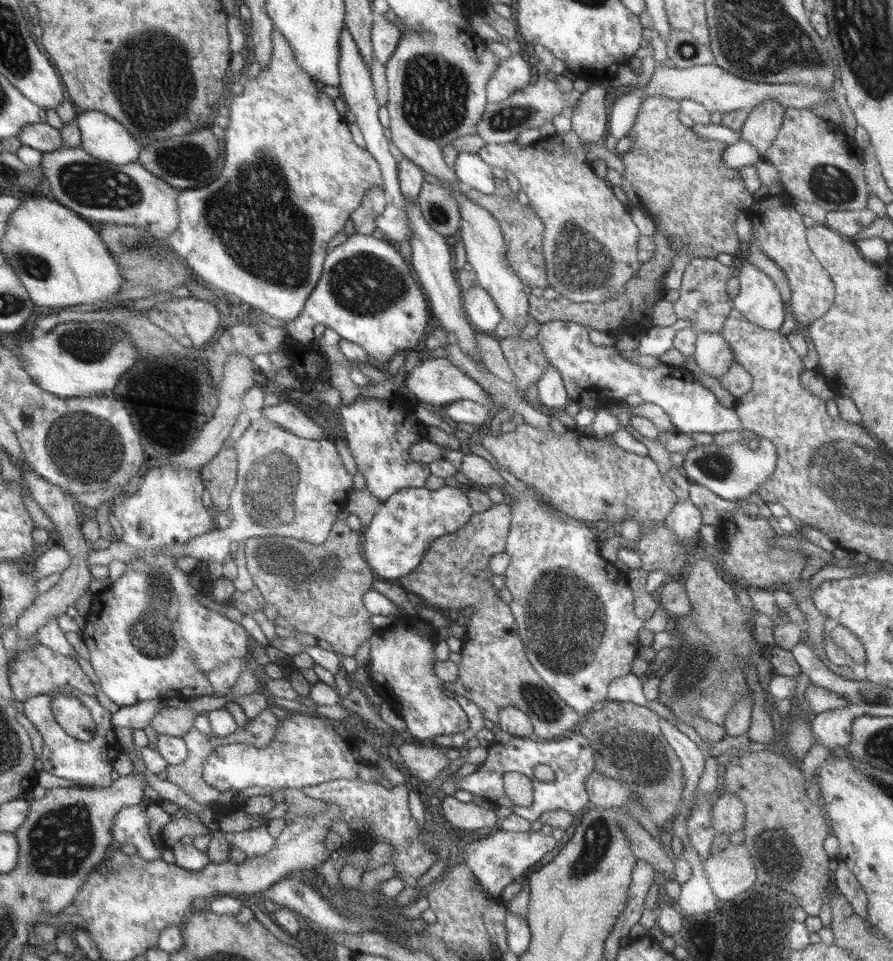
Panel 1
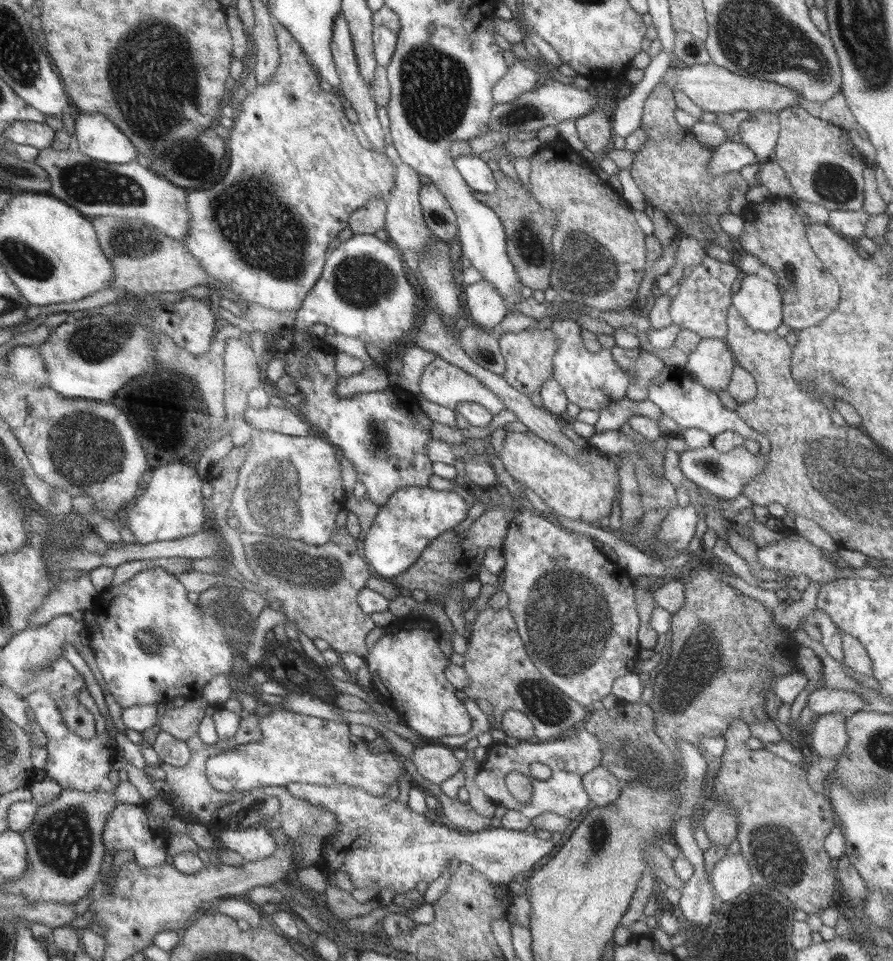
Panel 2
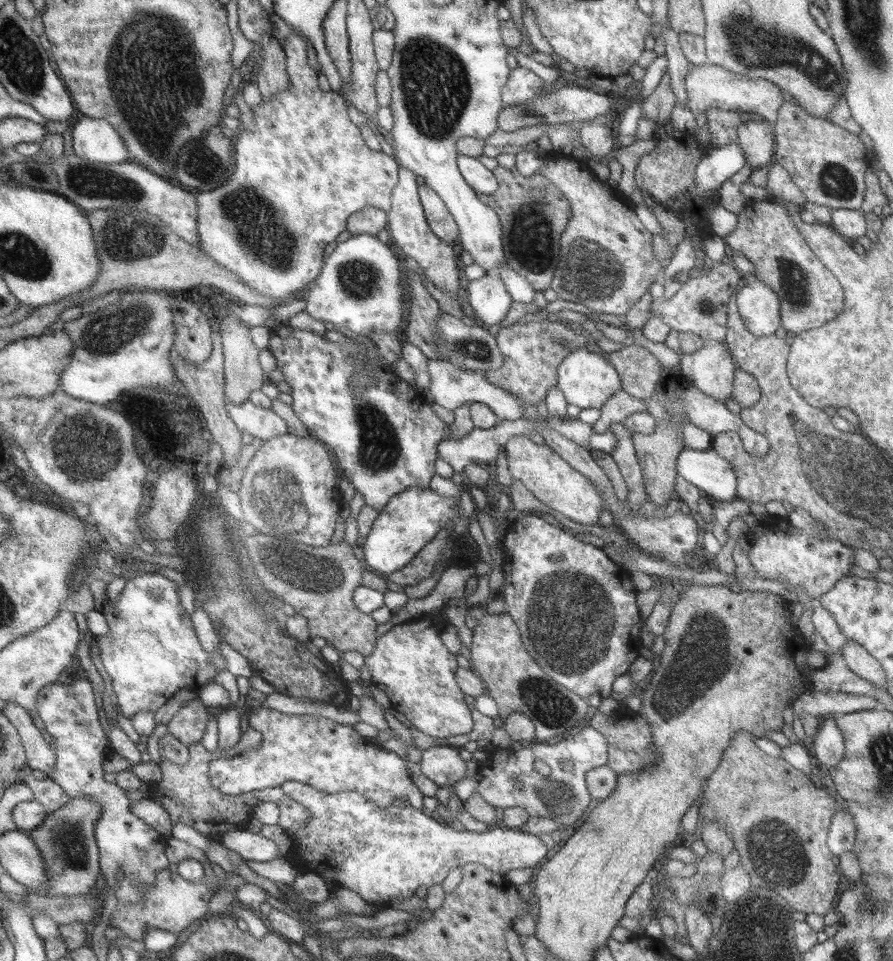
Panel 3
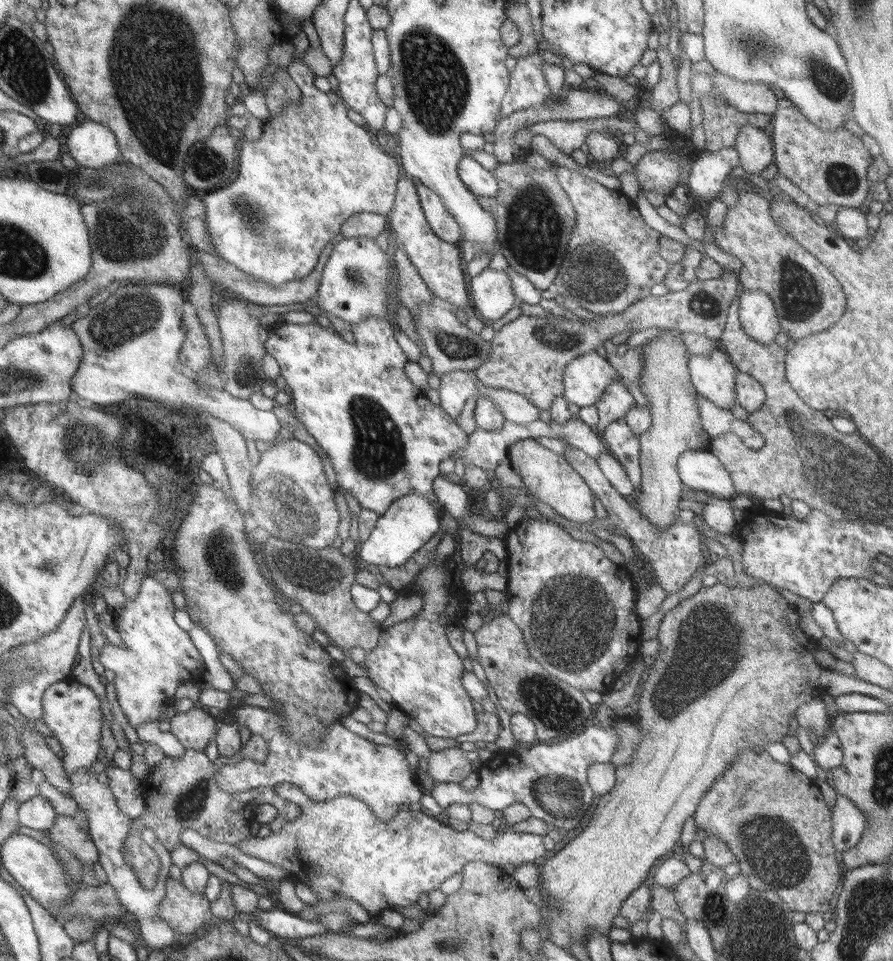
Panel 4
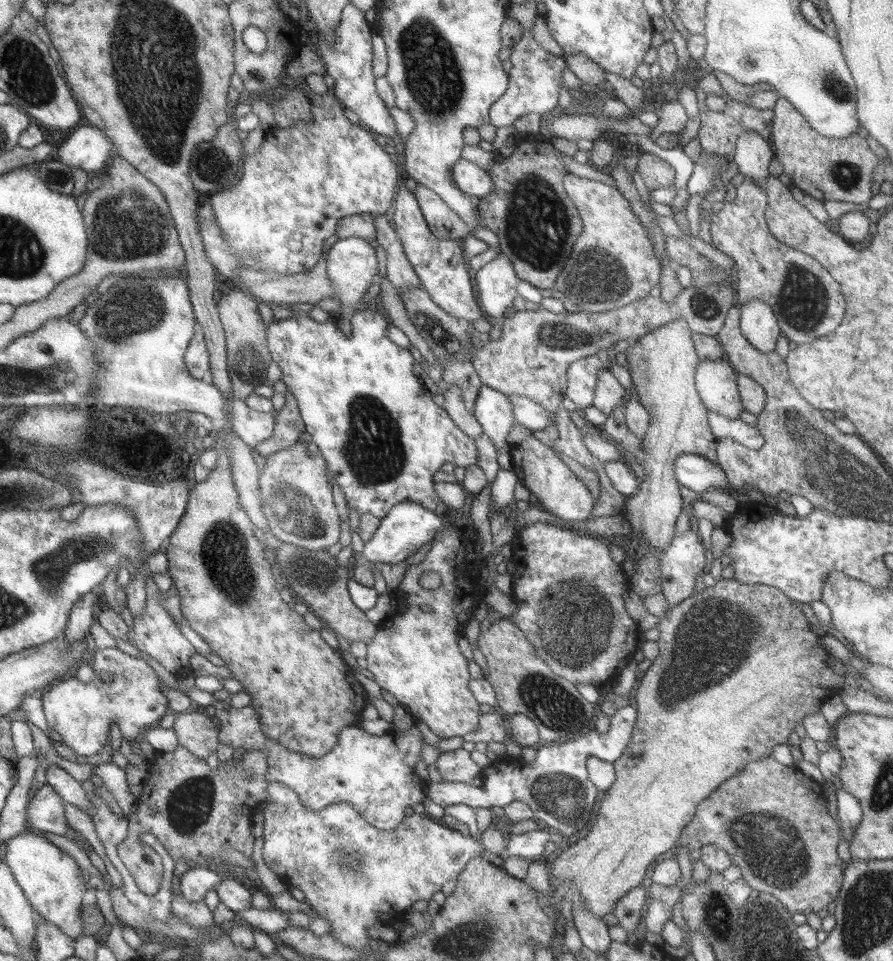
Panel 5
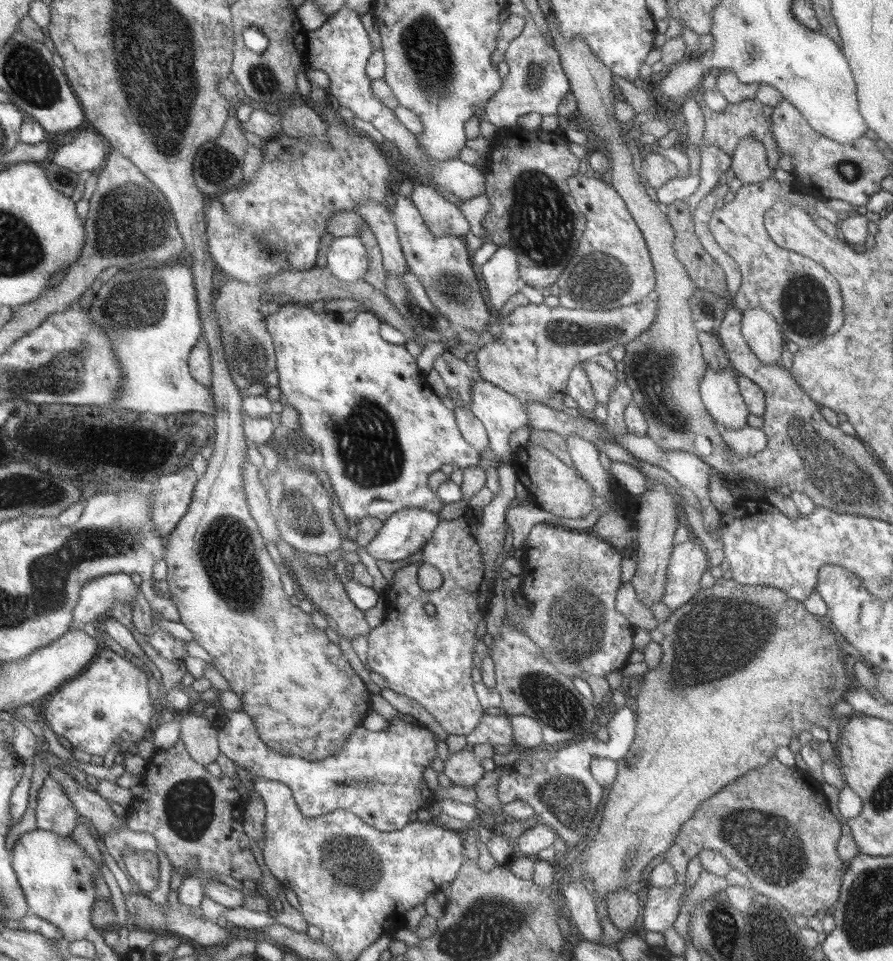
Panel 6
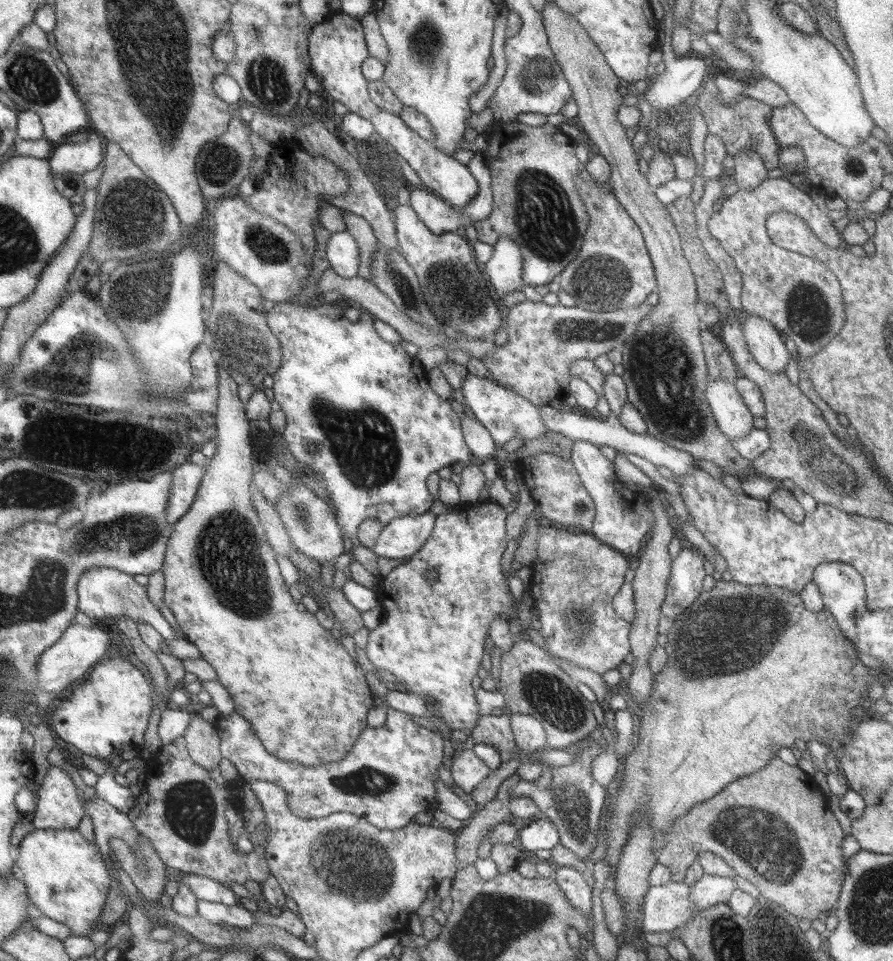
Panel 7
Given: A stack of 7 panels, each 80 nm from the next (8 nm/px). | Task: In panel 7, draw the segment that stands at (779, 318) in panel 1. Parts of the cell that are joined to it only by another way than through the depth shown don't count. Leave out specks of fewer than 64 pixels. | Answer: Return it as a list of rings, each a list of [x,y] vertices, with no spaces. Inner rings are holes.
[[[753,314],[744,316],[741,327],[754,360],[768,372],[785,373],[791,355],[781,332]]]

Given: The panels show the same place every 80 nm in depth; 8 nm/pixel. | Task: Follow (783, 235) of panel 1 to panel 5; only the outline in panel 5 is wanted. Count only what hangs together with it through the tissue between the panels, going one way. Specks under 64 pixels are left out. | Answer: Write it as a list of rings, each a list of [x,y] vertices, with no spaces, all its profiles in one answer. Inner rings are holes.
[[[745,180],[736,186],[736,198],[726,202],[722,210],[713,212],[710,216],[710,232],[714,246],[734,260],[738,271],[738,282],[734,285],[737,292],[737,306],[750,302],[753,298],[763,300],[777,316],[781,334],[788,341],[798,345],[808,344],[814,338],[828,336],[834,332],[834,328],[840,326],[844,318],[844,302],[841,284],[811,256],[797,249],[790,248],[783,242],[776,240],[769,231],[765,211],[767,210],[766,185],[760,182],[758,185],[752,180]]]

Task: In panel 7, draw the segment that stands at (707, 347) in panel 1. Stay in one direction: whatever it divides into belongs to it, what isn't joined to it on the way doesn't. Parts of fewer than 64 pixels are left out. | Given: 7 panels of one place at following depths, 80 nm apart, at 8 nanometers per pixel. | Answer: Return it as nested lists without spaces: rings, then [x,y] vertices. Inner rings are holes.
[[[710,379],[706,400],[717,426],[729,440],[746,437],[754,429],[755,417],[744,404],[733,380]]]

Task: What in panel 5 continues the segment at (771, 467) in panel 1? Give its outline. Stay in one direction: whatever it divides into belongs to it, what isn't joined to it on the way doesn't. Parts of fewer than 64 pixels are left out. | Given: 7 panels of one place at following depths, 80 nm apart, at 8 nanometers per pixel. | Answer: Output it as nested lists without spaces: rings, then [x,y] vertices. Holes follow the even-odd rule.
[[[681,454],[674,462],[674,475],[678,483],[702,495],[710,488],[727,491],[731,486],[719,465],[696,454]]]

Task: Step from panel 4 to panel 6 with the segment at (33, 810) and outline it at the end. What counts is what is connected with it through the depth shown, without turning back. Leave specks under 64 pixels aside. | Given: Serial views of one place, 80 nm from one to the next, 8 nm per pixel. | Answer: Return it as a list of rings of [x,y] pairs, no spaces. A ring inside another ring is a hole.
[[[50,776],[46,778],[36,804],[37,828],[60,836],[72,835],[79,814],[62,784]]]

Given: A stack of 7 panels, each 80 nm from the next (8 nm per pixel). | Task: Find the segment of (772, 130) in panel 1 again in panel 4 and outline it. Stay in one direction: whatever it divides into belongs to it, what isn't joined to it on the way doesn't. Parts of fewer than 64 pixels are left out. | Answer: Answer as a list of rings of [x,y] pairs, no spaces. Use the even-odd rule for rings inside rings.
[[[746,124],[740,128],[734,147],[739,156],[739,165],[748,174],[760,175],[773,163],[773,140],[769,131]]]

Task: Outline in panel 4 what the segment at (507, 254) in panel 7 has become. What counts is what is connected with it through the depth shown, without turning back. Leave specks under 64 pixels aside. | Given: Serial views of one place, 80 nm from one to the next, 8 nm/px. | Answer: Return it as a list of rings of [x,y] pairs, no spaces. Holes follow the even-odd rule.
[[[490,267],[470,280],[470,296],[474,300],[475,312],[489,324],[519,304],[509,274]]]

